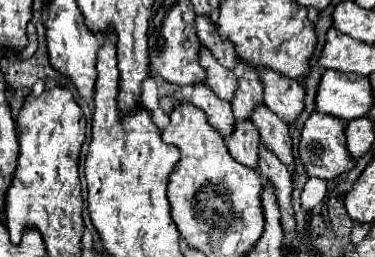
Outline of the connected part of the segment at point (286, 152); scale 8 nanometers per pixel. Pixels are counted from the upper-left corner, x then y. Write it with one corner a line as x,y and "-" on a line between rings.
258,105
254,109
254,117
250,117
252,123
258,127
262,143
274,151
292,171
294,169
294,159
292,159
292,139
290,139
290,125
286,125
276,113
270,113
270,109

